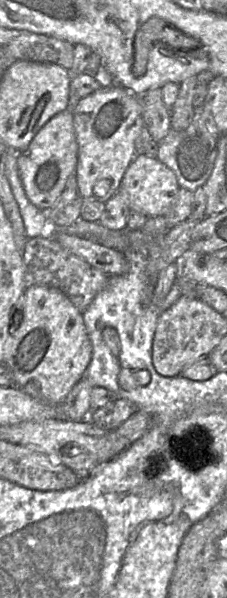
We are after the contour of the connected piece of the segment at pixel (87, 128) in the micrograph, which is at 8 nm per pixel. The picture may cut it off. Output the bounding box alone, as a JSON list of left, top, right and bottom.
[73,84,145,203]

